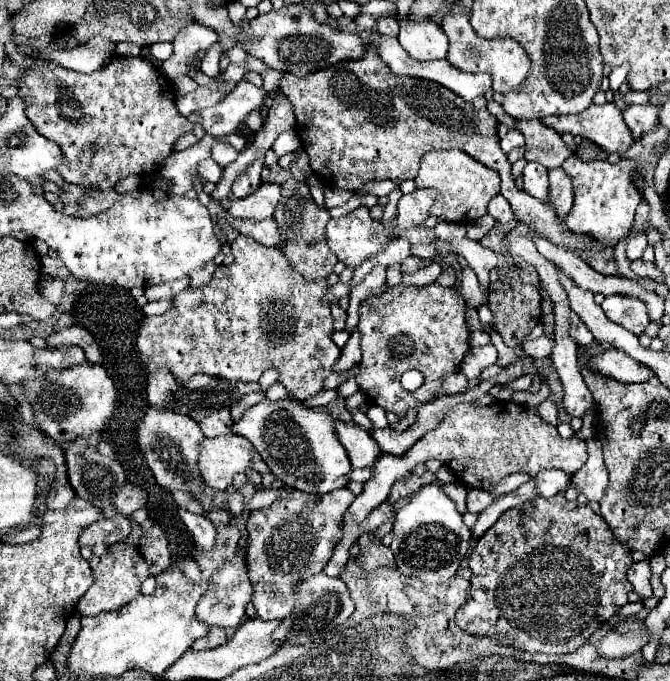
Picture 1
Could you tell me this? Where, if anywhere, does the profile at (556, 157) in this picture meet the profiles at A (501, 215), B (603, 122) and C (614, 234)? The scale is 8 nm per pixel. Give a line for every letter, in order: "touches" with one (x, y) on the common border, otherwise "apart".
A: apart
B: touches (550, 128)
C: touches (565, 159)

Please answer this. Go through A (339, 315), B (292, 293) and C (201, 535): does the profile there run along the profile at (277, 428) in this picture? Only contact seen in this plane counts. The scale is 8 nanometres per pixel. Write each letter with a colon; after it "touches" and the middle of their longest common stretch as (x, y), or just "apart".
A: apart
B: touches (296, 399)
C: apart

